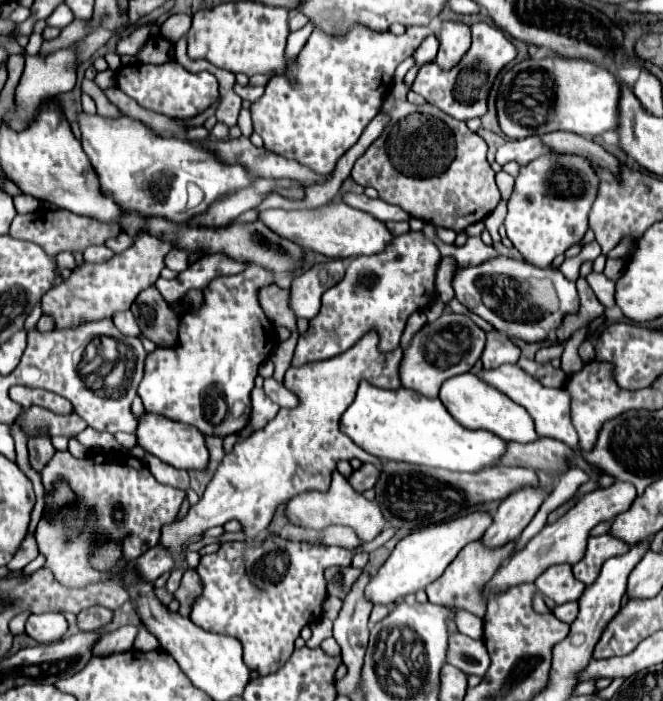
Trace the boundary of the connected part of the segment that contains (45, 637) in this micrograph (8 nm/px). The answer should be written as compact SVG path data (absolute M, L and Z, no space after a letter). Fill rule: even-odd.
M59 613L29 615L27 633L37 643L53 643L53 641L61 639L67 633L67 621Z

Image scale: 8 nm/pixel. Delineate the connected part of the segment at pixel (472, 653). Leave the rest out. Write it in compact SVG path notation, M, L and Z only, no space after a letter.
M461 633L449 637L449 659L447 663L459 667L467 675L483 677L489 669L489 653L483 641L471 639Z

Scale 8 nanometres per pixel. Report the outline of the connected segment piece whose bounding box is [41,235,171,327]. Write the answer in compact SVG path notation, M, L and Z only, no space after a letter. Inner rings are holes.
M143 235L137 237L129 249L103 263L79 263L67 281L43 295L43 313L53 315L57 327L71 327L81 321L97 321L111 317L115 311L125 311L141 291L155 285L161 269L165 267L163 259L169 251L171 247L165 247L165 243L157 243L157 239Z

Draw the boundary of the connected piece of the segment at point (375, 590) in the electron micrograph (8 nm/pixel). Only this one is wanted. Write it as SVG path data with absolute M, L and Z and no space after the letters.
M471 513L461 519L453 519L449 523L441 523L437 527L425 527L401 539L377 575L371 577L369 587L365 589L365 599L373 605L393 605L399 599L415 595L419 589L425 589L435 579L439 579L445 567L457 557L457 553L471 541L481 537L481 531L489 527L491 515L489 513Z

